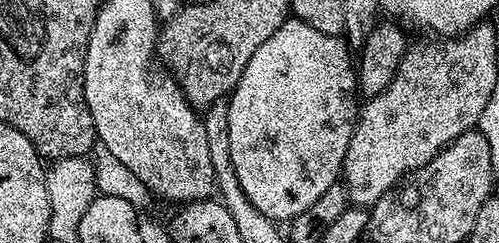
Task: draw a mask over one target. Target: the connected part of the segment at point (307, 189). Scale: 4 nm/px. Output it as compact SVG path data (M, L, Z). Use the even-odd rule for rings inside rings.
M287 20L251 56L247 68L241 73L241 79L237 82L237 87L233 89L233 93L228 99L230 154L235 176L238 177L238 182L246 194L247 200L269 219L280 220L279 218L285 218L284 220L292 220L295 216L299 216L299 212L309 208L315 200L319 200L319 196L323 196L323 192L327 192L327 188L338 185L341 177L341 165L347 156L347 148L351 144L353 127L357 125L359 117L359 102L357 106L359 87L355 73L355 62L354 59L349 59L349 56L351 56L351 50L340 37L333 37L316 31L311 24L303 21Z

